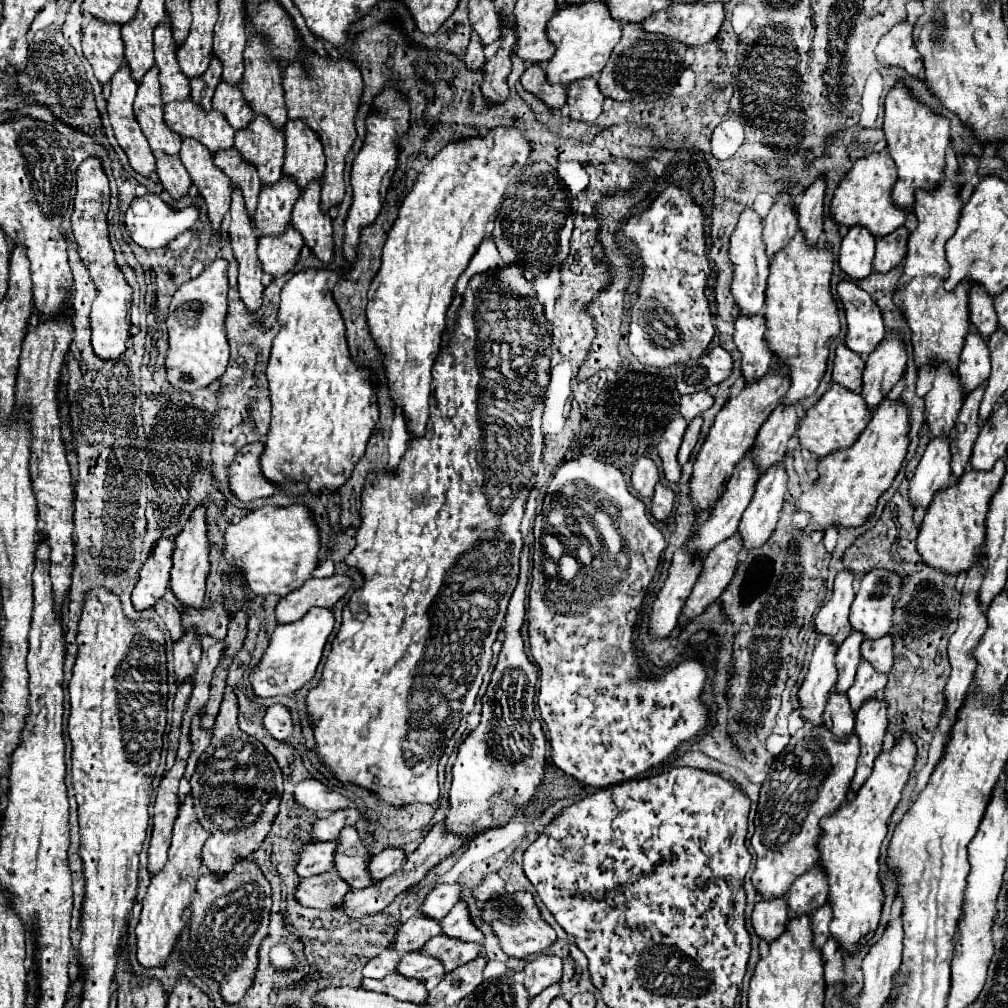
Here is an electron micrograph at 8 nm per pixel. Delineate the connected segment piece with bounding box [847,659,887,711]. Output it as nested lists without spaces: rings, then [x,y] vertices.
[[[861,659],[857,675],[855,675],[855,683],[847,691],[853,711],[857,711],[865,699],[875,697],[879,691],[883,691],[885,685],[887,685],[887,673],[875,671],[875,667],[871,667],[867,659]]]

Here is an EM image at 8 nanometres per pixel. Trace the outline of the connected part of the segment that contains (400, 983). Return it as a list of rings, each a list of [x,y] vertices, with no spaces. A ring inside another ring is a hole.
[[[399,973],[387,975],[383,979],[363,979],[363,989],[385,993],[385,995],[391,995],[399,1001],[409,1001],[409,1003],[423,1005],[423,1007],[427,1005],[427,997],[429,997],[425,981],[409,979]]]

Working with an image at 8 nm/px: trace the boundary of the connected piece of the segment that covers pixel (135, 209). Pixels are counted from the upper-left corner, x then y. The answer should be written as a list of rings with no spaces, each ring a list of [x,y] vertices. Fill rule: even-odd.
[[[147,193],[143,197],[135,197],[125,213],[125,227],[129,237],[145,247],[145,249],[161,249],[167,247],[169,241],[173,241],[175,237],[179,237],[181,233],[185,233],[187,229],[191,229],[195,223],[199,221],[199,205],[191,203],[183,209],[173,209],[169,207],[159,195],[155,193]]]

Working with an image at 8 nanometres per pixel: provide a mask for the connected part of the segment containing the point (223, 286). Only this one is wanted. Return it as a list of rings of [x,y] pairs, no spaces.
[[[217,259],[205,267],[201,275],[183,283],[171,301],[167,317],[169,353],[167,353],[167,379],[181,391],[197,391],[219,379],[229,363],[229,343],[225,331],[227,319],[227,267],[225,259]]]

